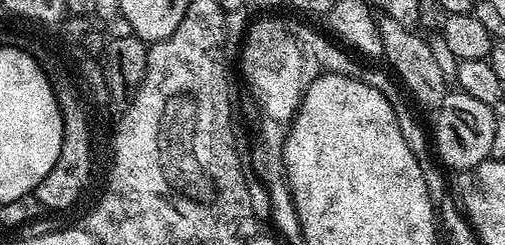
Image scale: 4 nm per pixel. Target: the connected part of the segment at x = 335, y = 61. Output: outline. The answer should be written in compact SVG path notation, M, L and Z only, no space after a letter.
M286 18L283 19L283 26L285 27L284 32L288 32L288 36L292 36L292 44L296 44L296 48L300 48L300 56L308 56L308 64L312 64L312 81L326 73L340 73L343 76L350 76L356 80L362 80L368 86L373 86L383 94L395 110L395 116L398 118L398 128L401 131L402 138L405 139L406 146L414 154L417 162L420 161L420 156L424 156L424 160L430 160L428 162L428 168L424 171L433 172L438 167L432 155L429 135L427 138L426 132L422 128L419 120L412 114L409 99L401 92L399 85L391 75L388 75L388 77L376 68L363 69L361 64L354 60L356 58L349 51L346 51L341 45L334 43L327 35L324 35L325 37L322 36L306 24Z

